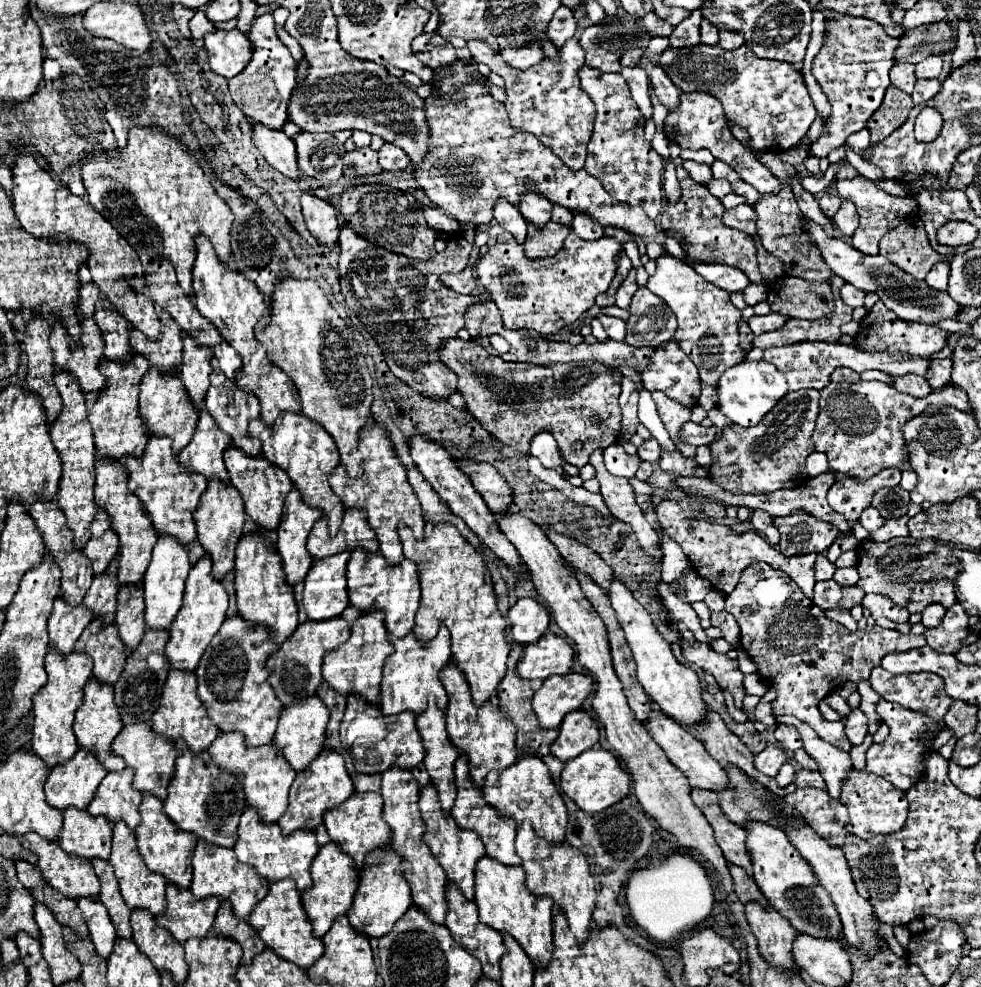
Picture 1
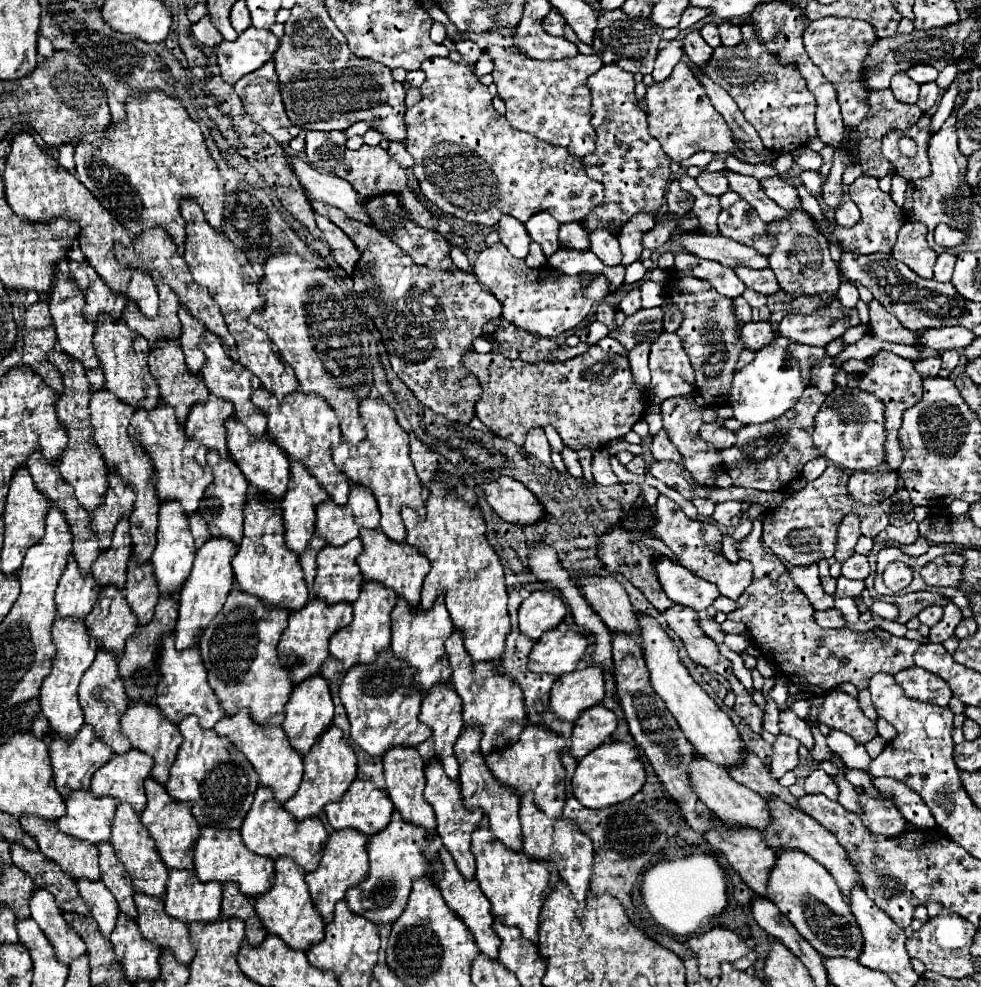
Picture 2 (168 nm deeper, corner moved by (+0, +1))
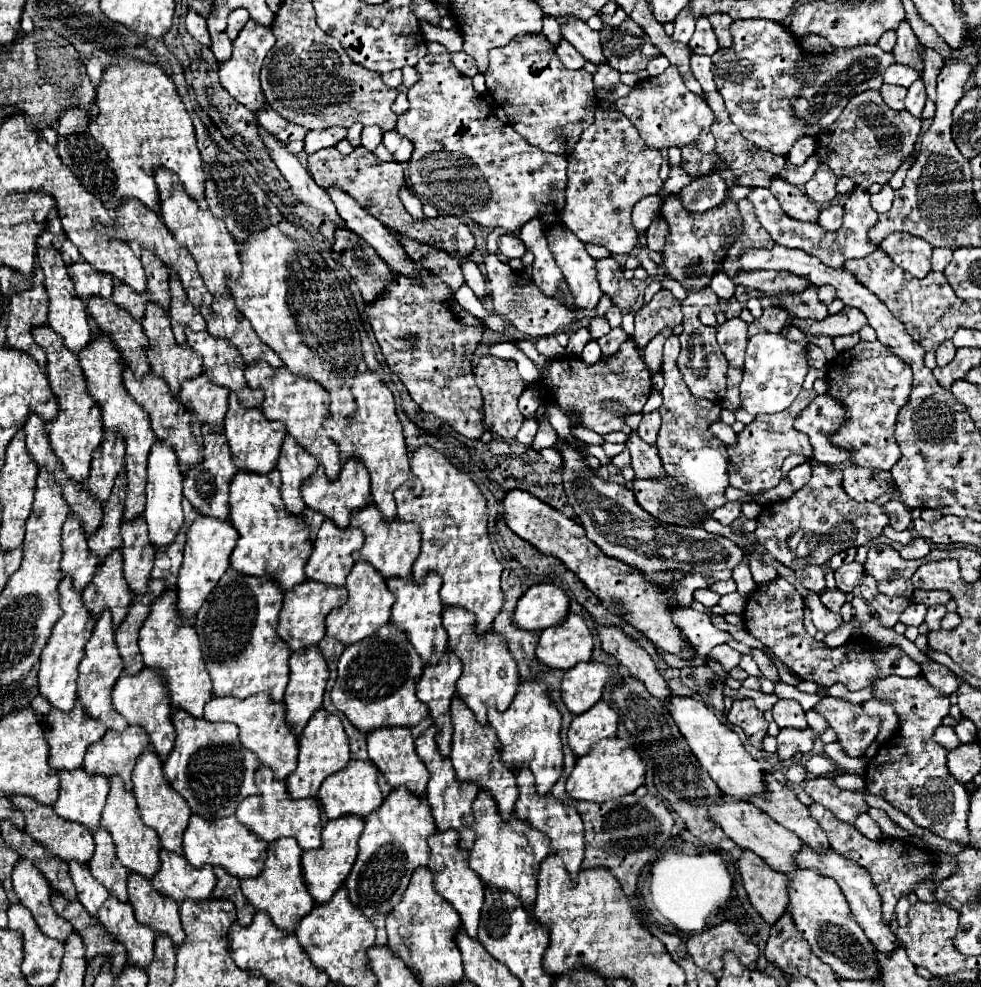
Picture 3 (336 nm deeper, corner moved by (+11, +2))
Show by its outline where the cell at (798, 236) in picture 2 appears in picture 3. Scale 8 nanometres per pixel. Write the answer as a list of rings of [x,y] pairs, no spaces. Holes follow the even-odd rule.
[[[809,284],[805,290],[801,292],[781,292],[777,294],[777,300],[781,302],[781,306],[785,310],[789,310],[793,316],[797,318],[811,318],[811,320],[823,320],[829,316],[827,306],[821,304],[819,296],[817,296],[817,286]]]

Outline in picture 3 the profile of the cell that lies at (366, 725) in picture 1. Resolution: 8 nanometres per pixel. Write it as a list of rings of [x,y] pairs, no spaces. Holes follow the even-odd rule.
[[[385,624],[373,638],[365,638],[365,642],[345,648],[337,666],[339,676],[331,690],[331,700],[361,734],[369,734],[377,728],[413,728],[427,718],[427,706],[415,696],[415,686],[425,664],[417,658],[417,652],[409,646],[409,640],[405,640],[401,630],[393,630],[393,626]]]

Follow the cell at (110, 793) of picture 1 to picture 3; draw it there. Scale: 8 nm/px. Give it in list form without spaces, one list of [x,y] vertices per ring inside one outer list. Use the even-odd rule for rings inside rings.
[[[129,726],[121,734],[105,734],[101,742],[89,746],[83,762],[83,770],[87,774],[101,774],[105,778],[119,776],[125,784],[125,790],[133,790],[131,772],[135,768],[137,758],[149,746],[149,738],[145,738],[145,730],[137,730],[137,726]]]

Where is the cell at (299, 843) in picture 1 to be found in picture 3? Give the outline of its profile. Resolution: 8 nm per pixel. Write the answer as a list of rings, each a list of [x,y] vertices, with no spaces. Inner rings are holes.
[[[265,766],[257,768],[255,784],[261,794],[245,798],[235,810],[235,816],[243,826],[247,826],[263,842],[275,842],[279,838],[291,836],[299,842],[301,850],[311,850],[311,848],[321,846],[321,810],[319,810],[319,802],[315,798],[291,800],[287,796],[285,782],[273,780],[273,772]]]

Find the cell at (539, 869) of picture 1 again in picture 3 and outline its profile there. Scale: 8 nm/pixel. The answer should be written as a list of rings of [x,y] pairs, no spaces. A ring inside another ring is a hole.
[[[523,766],[517,774],[517,788],[519,788],[519,798],[515,802],[515,816],[521,820],[527,820],[535,830],[543,832],[549,840],[551,840],[551,852],[557,854],[563,862],[565,868],[569,872],[571,882],[577,880],[577,874],[581,870],[581,862],[583,862],[583,822],[581,816],[577,814],[577,810],[563,806],[561,802],[557,802],[553,796],[545,796],[545,798],[537,798],[537,794],[533,794],[533,778],[529,774],[529,768]]]

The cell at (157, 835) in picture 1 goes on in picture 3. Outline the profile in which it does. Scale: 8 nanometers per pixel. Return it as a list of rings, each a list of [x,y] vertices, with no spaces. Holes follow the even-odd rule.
[[[145,748],[145,752],[141,754],[141,758],[137,760],[137,766],[133,770],[133,796],[137,800],[137,814],[149,828],[153,828],[157,832],[159,844],[165,852],[183,854],[181,838],[183,838],[183,830],[187,828],[191,810],[189,810],[187,802],[169,786],[169,782],[165,782],[161,768],[163,768],[163,764],[157,762],[157,754],[153,754],[153,750]]]

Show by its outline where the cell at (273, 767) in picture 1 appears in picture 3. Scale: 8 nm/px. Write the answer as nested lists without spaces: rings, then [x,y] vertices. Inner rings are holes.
[[[255,694],[245,700],[239,698],[211,698],[205,704],[205,720],[209,722],[233,722],[239,726],[239,742],[243,748],[251,750],[259,764],[273,770],[275,780],[285,780],[297,766],[297,738],[285,724],[285,706],[279,702],[269,702],[265,694]]]

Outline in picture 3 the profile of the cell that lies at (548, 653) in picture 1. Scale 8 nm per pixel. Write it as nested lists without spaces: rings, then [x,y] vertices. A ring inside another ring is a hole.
[[[569,614],[561,626],[545,628],[541,632],[535,656],[537,662],[569,670],[579,662],[591,660],[593,636],[581,616]]]

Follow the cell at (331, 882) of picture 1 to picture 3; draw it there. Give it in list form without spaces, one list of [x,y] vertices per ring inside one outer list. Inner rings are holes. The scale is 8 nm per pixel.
[[[339,818],[337,822],[327,822],[323,828],[323,844],[317,850],[309,850],[303,852],[301,858],[301,868],[303,868],[303,878],[305,878],[305,886],[307,892],[313,896],[315,904],[327,904],[331,900],[331,896],[335,894],[335,890],[341,888],[341,884],[345,882],[347,874],[351,872],[355,858],[357,858],[357,840],[363,832],[363,822],[361,818]]]

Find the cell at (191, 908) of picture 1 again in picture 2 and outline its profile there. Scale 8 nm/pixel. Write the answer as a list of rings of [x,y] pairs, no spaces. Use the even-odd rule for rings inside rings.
[[[170,871],[166,883],[166,913],[170,917],[192,921],[214,921],[220,915],[222,885],[200,883],[194,871]]]

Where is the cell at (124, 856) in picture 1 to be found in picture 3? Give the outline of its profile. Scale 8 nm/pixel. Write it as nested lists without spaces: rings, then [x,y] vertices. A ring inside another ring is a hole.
[[[113,778],[111,782],[111,790],[107,796],[107,804],[103,808],[103,816],[101,816],[101,828],[105,828],[115,844],[115,852],[117,852],[117,860],[131,872],[141,874],[143,878],[151,880],[153,874],[159,870],[159,842],[157,842],[157,834],[153,834],[153,830],[149,830],[141,818],[137,818],[137,810],[135,810],[137,802],[133,798],[133,794],[129,794],[123,788],[123,782],[119,778]]]

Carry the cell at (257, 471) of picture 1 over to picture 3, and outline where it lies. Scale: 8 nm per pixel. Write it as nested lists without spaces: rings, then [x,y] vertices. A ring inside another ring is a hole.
[[[229,396],[229,410],[225,414],[225,436],[231,450],[231,460],[239,470],[257,472],[257,474],[269,474],[269,470],[275,470],[279,450],[285,438],[285,428],[281,422],[269,422],[263,418],[261,410],[245,410],[245,406],[239,404],[237,396]]]

